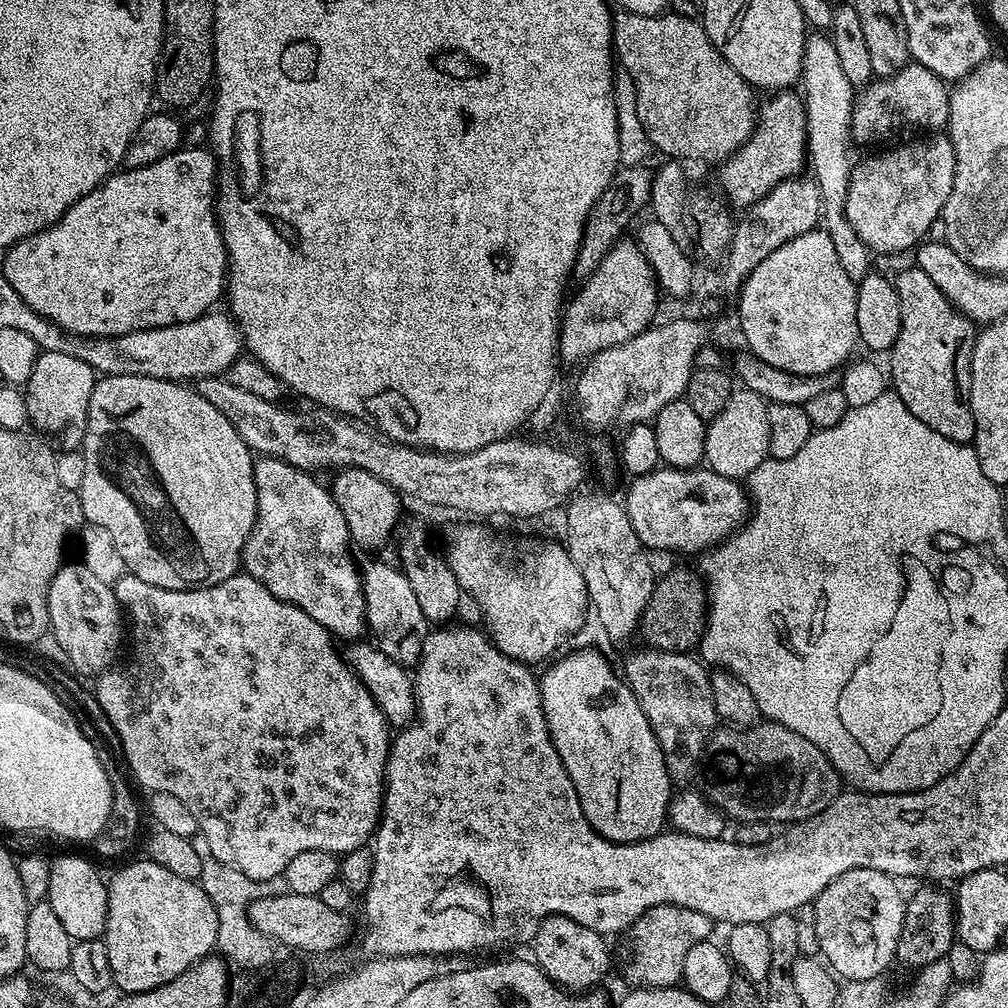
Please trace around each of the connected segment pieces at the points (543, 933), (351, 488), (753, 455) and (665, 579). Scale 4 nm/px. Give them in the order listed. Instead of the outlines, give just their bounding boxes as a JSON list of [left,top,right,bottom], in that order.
[[530,916,608,994],[330,468,401,549],[703,386,770,481],[638,568,710,652]]

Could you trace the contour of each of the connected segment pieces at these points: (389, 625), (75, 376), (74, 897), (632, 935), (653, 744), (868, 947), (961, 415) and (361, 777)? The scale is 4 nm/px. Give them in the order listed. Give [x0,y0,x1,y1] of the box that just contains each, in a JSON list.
[[360,560,430,670],[24,352,98,449],[47,856,108,942],[620,904,714,988],[538,648,674,844],[812,868,906,981],[890,266,978,444],[95,574,390,880]]

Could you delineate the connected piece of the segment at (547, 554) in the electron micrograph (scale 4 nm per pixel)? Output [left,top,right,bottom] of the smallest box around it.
[442,523,590,666]

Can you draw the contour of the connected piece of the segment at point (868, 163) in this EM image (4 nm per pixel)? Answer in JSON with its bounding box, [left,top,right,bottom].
[846,134,956,254]

